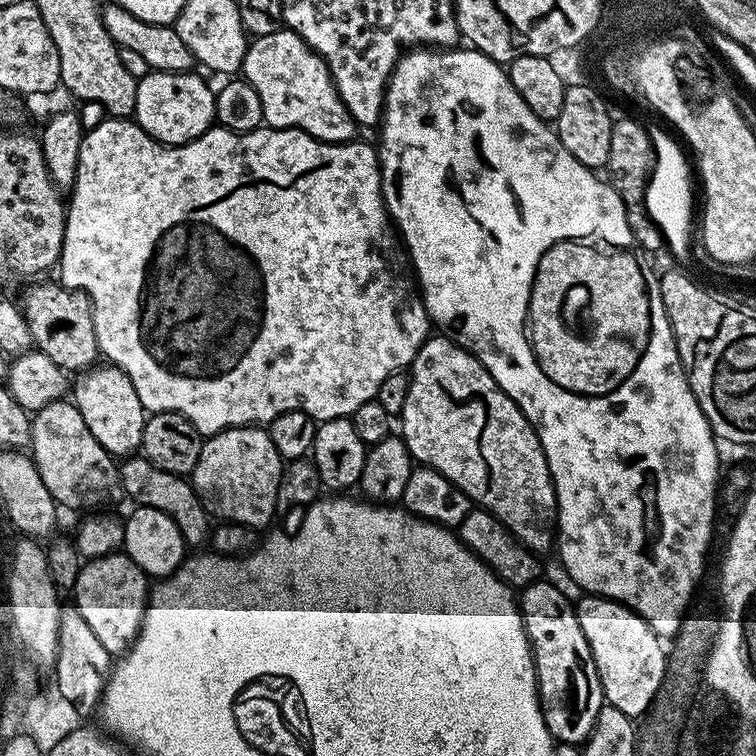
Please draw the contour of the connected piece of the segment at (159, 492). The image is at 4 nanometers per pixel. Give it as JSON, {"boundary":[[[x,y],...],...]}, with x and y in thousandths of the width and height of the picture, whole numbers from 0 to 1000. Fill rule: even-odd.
{"boundary":[[[176,601],[157,615],[159,638],[163,655],[175,660],[176,668],[188,672],[208,672],[235,696],[235,701],[243,708],[245,721],[254,728],[276,718],[278,705],[283,697],[275,676],[267,669],[262,653],[257,648],[253,634],[245,632],[235,626],[222,626],[212,620],[209,614],[202,612],[189,601]]]}

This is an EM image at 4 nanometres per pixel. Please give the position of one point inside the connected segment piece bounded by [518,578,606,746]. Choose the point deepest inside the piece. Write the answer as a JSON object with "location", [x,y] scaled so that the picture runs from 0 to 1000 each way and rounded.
{"location":[755,918]}

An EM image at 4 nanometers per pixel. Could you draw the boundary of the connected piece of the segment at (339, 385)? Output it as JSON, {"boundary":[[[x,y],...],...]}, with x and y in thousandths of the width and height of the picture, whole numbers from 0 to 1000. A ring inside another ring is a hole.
{"boundary":[[[140,156],[140,157],[139,157],[139,159],[138,159],[138,160],[135,160],[135,163],[134,163],[134,164],[131,164],[131,165],[130,165],[130,167],[124,167],[124,168],[123,168],[123,169],[119,169],[119,171],[115,171],[115,173],[112,173],[112,176],[111,176],[111,187],[110,187],[110,188],[108,188],[108,198],[107,198],[107,200],[106,200],[106,202],[104,202],[104,204],[103,204],[103,230],[102,230],[102,231],[101,231],[101,242],[99,242],[99,243],[97,243],[97,245],[95,245],[95,247],[94,247],[94,250],[93,250],[93,258],[95,258],[95,265],[94,265],[94,259],[93,259],[93,263],[91,263],[91,265],[90,265],[90,266],[89,266],[89,270],[87,270],[87,284],[86,284],[86,288],[85,288],[85,324],[83,324],[83,325],[82,325],[82,331],[81,331],[81,332],[79,332],[79,348],[78,348],[78,351],[77,351],[77,361],[78,361],[78,360],[79,360],[79,365],[77,365],[77,370],[78,370],[78,374],[81,374],[81,376],[83,376],[83,377],[85,377],[85,380],[86,380],[86,381],[89,381],[89,382],[91,382],[91,384],[99,384],[99,385],[102,385],[102,386],[110,386],[110,388],[111,388],[111,390],[112,390],[112,392],[115,392],[115,393],[116,393],[116,397],[118,397],[118,398],[119,398],[119,401],[120,401],[120,402],[122,402],[122,419],[123,419],[123,421],[124,421],[124,442],[126,442],[126,443],[127,443],[127,451],[128,451],[128,452],[130,452],[130,458],[131,458],[131,459],[132,459],[132,471],[134,471],[134,472],[136,472],[136,475],[139,475],[139,474],[140,474],[140,475],[143,475],[143,476],[139,476],[139,478],[142,478],[142,480],[143,480],[143,481],[144,481],[144,483],[148,483],[148,484],[152,484],[152,485],[156,485],[156,487],[160,487],[160,489],[161,489],[161,491],[163,491],[163,492],[164,492],[164,493],[167,493],[167,496],[169,496],[169,499],[171,499],[171,500],[172,500],[172,505],[177,505],[177,516],[183,516],[183,526],[184,526],[184,528],[185,528],[185,530],[187,530],[187,532],[188,532],[188,537],[189,537],[189,538],[190,538],[190,542],[192,542],[192,546],[196,546],[196,548],[200,548],[200,546],[205,546],[205,545],[234,545],[234,546],[235,546],[235,548],[238,548],[238,549],[243,549],[243,550],[245,550],[245,552],[246,552],[246,553],[247,553],[247,554],[249,554],[249,556],[250,556],[250,557],[251,557],[251,558],[253,558],[253,560],[254,560],[254,561],[255,561],[255,562],[257,562],[257,565],[259,565],[259,566],[261,566],[261,569],[262,569],[262,570],[263,570],[263,571],[265,571],[265,574],[266,574],[266,577],[267,577],[267,578],[270,578],[270,579],[274,579],[274,578],[276,578],[276,577],[282,577],[282,575],[283,575],[283,574],[284,574],[284,573],[286,573],[286,571],[294,571],[294,570],[296,570],[296,567],[299,567],[299,566],[320,566],[320,565],[324,565],[324,563],[349,563],[349,562],[353,562],[353,560],[354,560],[354,557],[356,557],[356,556],[361,556],[361,554],[362,554],[362,553],[368,553],[368,548],[378,548],[378,546],[380,546],[380,545],[382,545],[382,544],[384,544],[384,542],[399,542],[399,544],[401,544],[401,545],[403,545],[403,546],[405,546],[405,548],[410,548],[410,549],[411,549],[411,550],[414,550],[414,552],[415,552],[415,554],[418,554],[418,557],[419,557],[419,558],[422,558],[422,557],[426,557],[426,556],[440,556],[440,554],[442,554],[442,553],[447,553],[447,552],[448,552],[448,550],[458,550],[458,552],[464,552],[464,548],[466,548],[466,545],[467,545],[467,544],[468,544],[468,542],[474,542],[474,537],[479,537],[479,532],[489,532],[489,530],[491,530],[491,529],[496,529],[496,528],[499,528],[499,524],[500,524],[500,521],[501,521],[501,512],[503,512],[503,511],[505,511],[505,505],[508,505],[508,504],[511,504],[511,500],[512,500],[512,497],[513,497],[513,496],[519,496],[519,495],[521,495],[521,493],[522,493],[522,492],[533,492],[533,491],[536,491],[536,488],[538,488],[538,487],[540,487],[540,485],[541,485],[541,483],[544,483],[544,479],[545,479],[545,475],[546,475],[546,474],[549,474],[549,472],[550,472],[550,470],[552,470],[552,468],[553,468],[553,463],[554,463],[554,462],[556,462],[556,459],[558,459],[558,458],[560,458],[560,455],[561,455],[561,452],[562,452],[562,450],[565,450],[565,448],[567,448],[567,444],[569,444],[569,438],[567,438],[567,439],[566,439],[566,434],[567,434],[567,435],[569,435],[569,425],[567,425],[567,422],[566,422],[566,411],[565,411],[565,410],[562,410],[562,407],[561,407],[561,393],[560,393],[560,392],[557,392],[557,389],[556,389],[556,377],[554,377],[554,374],[553,374],[553,372],[552,372],[552,369],[550,369],[550,362],[549,362],[549,358],[548,358],[548,356],[546,356],[546,353],[545,353],[545,345],[544,345],[544,343],[542,343],[542,340],[541,340],[541,337],[540,337],[540,335],[538,335],[538,332],[537,332],[537,329],[536,329],[536,327],[534,327],[534,324],[533,324],[533,321],[532,321],[532,317],[530,317],[530,313],[529,313],[529,312],[528,312],[528,311],[526,311],[526,307],[525,307],[525,303],[524,303],[524,302],[522,302],[522,300],[521,300],[521,298],[520,298],[520,294],[519,294],[519,288],[517,288],[517,286],[515,286],[515,284],[513,284],[513,275],[512,275],[512,274],[511,274],[511,272],[509,272],[509,270],[508,270],[508,247],[505,247],[505,245],[504,245],[504,243],[503,243],[503,209],[501,209],[501,205],[500,205],[500,201],[499,201],[499,197],[497,197],[497,196],[496,196],[496,194],[493,194],[493,192],[492,192],[492,196],[491,196],[491,193],[489,193],[489,192],[487,192],[487,190],[476,190],[476,189],[478,189],[478,188],[462,188],[462,189],[459,189],[459,190],[438,190],[438,189],[437,189],[437,188],[431,188],[431,187],[430,187],[430,185],[422,185],[422,184],[421,184],[421,183],[415,183],[415,181],[414,181],[414,180],[411,180],[411,179],[410,179],[410,177],[405,177],[405,176],[403,176],[403,175],[402,175],[402,173],[399,173],[399,171],[397,171],[397,169],[356,169],[356,168],[353,168],[353,167],[345,167],[345,168],[343,168],[343,169],[339,169],[339,171],[337,171],[337,172],[335,172],[335,173],[333,173],[333,175],[307,175],[307,173],[306,173],[306,172],[303,172],[303,171],[302,171],[302,169],[294,169],[294,168],[290,168],[290,167],[282,167],[282,168],[279,168],[279,169],[276,169],[276,171],[275,171],[275,173],[272,173],[272,175],[270,175],[270,176],[269,176],[269,177],[266,177],[266,179],[265,179],[265,180],[263,180],[263,181],[262,181],[262,183],[257,183],[257,184],[255,184],[255,185],[253,185],[253,187],[251,187],[251,188],[250,188],[250,189],[249,189],[249,190],[230,190],[230,192],[226,192],[226,193],[224,193],[224,192],[220,192],[220,190],[214,190],[214,189],[212,189],[212,187],[209,187],[209,185],[206,185],[206,184],[205,184],[205,183],[202,183],[202,181],[201,181],[201,180],[200,180],[200,177],[197,177],[197,175],[194,175],[194,173],[193,173],[193,172],[188,172],[188,171],[187,171],[187,169],[185,169],[185,165],[184,165],[184,164],[181,164],[181,163],[180,163],[180,160],[179,160],[179,157],[175,157],[175,156]]]}

